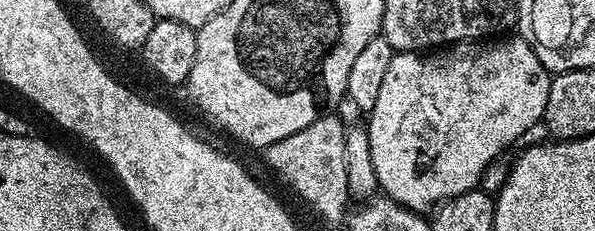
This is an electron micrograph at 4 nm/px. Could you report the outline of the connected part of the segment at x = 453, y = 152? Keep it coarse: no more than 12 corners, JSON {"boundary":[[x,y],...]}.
{"boundary":[[520,38],[394,54],[380,191],[433,210],[542,119]]}

